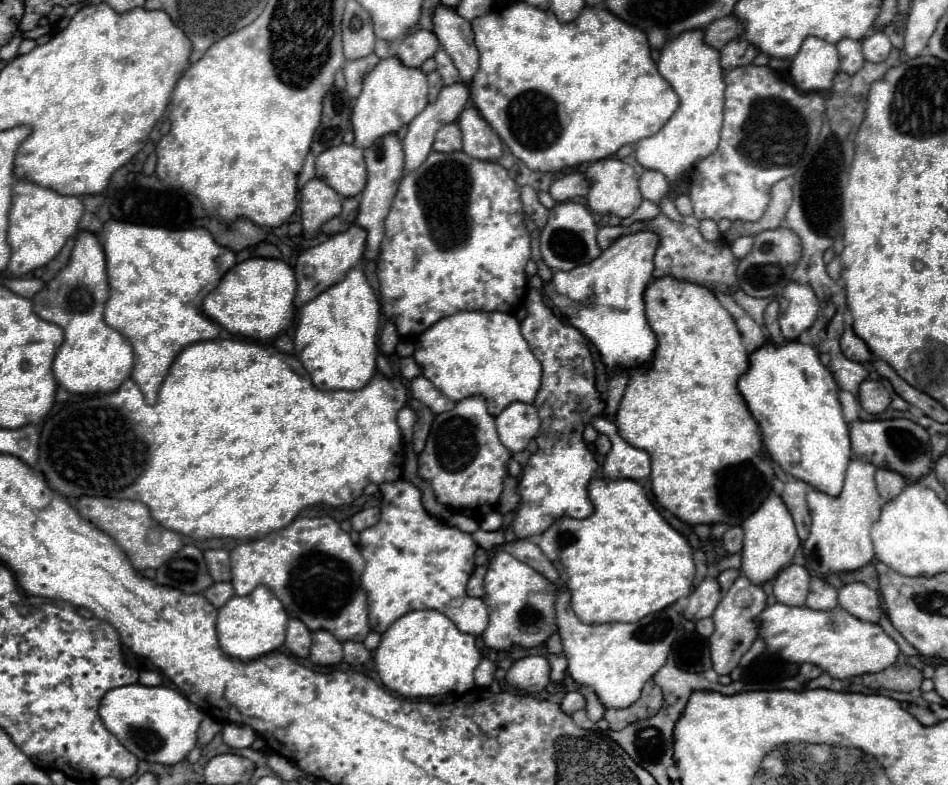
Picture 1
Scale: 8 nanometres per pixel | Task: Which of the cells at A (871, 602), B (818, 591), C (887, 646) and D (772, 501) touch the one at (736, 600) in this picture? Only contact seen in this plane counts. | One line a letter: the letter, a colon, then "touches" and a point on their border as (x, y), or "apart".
A: apart
B: apart
C: touches (757, 623)
D: touches (751, 581)

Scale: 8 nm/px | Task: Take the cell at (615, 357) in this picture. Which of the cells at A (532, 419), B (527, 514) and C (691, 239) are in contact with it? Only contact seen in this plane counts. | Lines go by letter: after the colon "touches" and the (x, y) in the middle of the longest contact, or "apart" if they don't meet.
A: apart
B: touches (574, 327)
C: touches (640, 231)

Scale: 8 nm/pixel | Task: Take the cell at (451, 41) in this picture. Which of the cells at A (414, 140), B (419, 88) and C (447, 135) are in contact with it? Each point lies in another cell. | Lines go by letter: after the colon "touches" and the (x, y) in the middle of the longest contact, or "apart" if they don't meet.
A: touches (463, 83)
B: apart
C: apart

